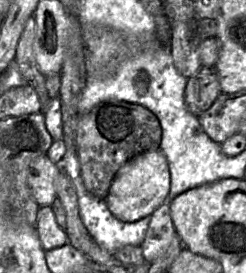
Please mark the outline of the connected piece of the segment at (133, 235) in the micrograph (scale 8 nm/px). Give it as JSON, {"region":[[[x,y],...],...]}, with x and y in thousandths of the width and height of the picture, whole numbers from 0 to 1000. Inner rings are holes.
{"region":[[[268,549],[264,579],[272,579],[268,608],[260,608],[256,590],[228,604],[268,630],[293,659],[313,711],[325,795],[378,875],[443,927],[467,927],[480,912],[512,897],[573,901],[585,883],[614,791],[581,795],[577,802],[545,813],[504,813],[476,802],[447,777],[427,733],[386,722],[350,692],[329,641],[329,612],[317,586],[313,549]]]}

